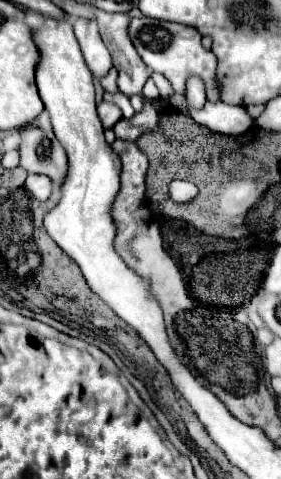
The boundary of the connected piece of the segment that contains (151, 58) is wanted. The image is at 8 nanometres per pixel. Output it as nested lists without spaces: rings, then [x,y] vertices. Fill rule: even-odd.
[[[139,17],[131,19],[129,23],[129,39],[133,41],[137,53],[145,61],[145,65],[151,71],[157,71],[167,77],[167,81],[173,85],[175,93],[183,93],[185,89],[185,79],[189,75],[199,75],[205,85],[207,85],[207,99],[209,101],[219,101],[219,91],[215,87],[215,55],[201,45],[201,35],[193,27],[185,27],[179,23],[169,23],[169,21],[157,21],[149,17]]]

